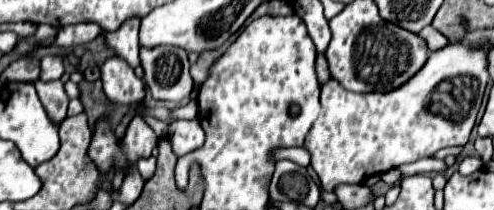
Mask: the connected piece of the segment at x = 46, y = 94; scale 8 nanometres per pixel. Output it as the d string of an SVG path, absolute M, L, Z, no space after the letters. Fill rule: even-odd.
M40 79L34 83L38 97L42 101L42 105L46 107L48 115L52 121L60 123L66 119L66 109L68 109L68 95L64 91L64 83L58 81L50 81L50 83L42 83Z

